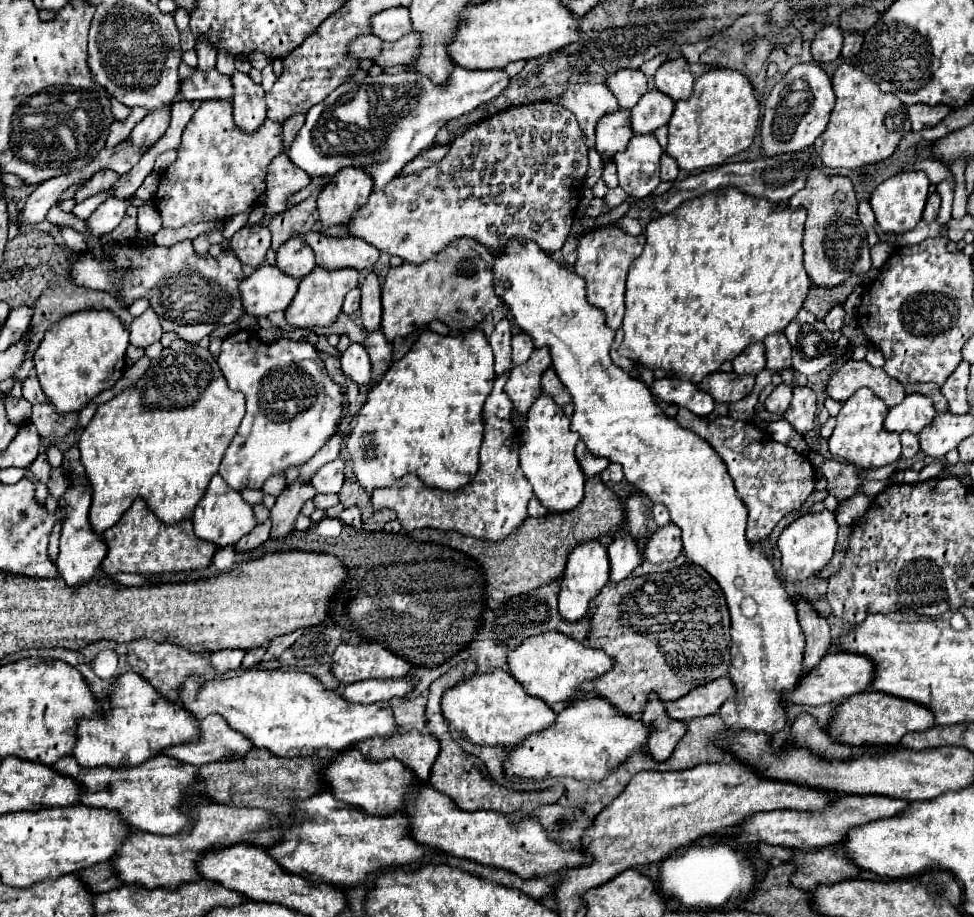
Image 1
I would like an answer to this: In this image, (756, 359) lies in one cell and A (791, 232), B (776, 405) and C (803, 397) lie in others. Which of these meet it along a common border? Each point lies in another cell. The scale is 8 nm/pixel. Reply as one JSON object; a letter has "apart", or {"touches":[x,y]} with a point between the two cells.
{"A":{"touches":[745,348]},"B":"apart","C":"apart"}

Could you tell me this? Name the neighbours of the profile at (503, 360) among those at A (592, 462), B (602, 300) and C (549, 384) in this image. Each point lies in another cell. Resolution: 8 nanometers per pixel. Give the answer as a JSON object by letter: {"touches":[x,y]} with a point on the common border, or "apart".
{"A":"apart","B":"apart","C":"apart"}

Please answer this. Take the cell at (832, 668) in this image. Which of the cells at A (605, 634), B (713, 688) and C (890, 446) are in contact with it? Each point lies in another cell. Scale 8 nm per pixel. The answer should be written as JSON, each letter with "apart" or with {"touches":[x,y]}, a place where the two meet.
{"A":"apart","B":"apart","C":"apart"}

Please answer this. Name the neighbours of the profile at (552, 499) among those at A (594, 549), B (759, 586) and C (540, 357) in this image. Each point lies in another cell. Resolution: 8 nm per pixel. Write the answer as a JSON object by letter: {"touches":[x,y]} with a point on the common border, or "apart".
{"A":"apart","B":{"touches":[574,430]},"C":{"touches":[533,402]}}

